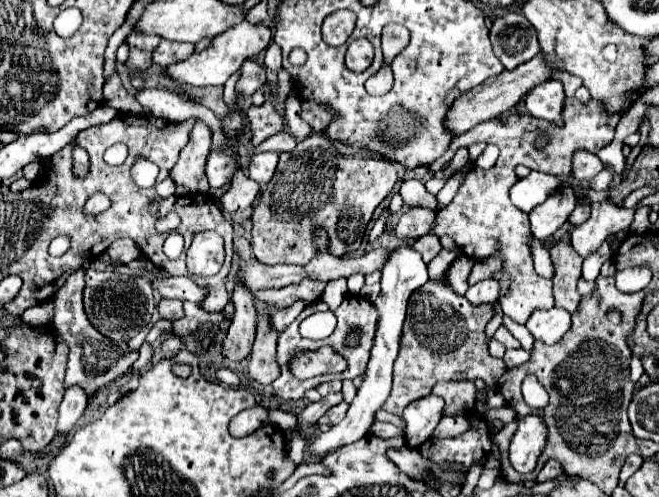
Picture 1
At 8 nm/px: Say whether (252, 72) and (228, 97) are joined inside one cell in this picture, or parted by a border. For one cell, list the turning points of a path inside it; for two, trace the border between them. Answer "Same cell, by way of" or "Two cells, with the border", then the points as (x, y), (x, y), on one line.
Two cells, with the border (237, 91), (236, 86), (242, 72), (241, 69)

